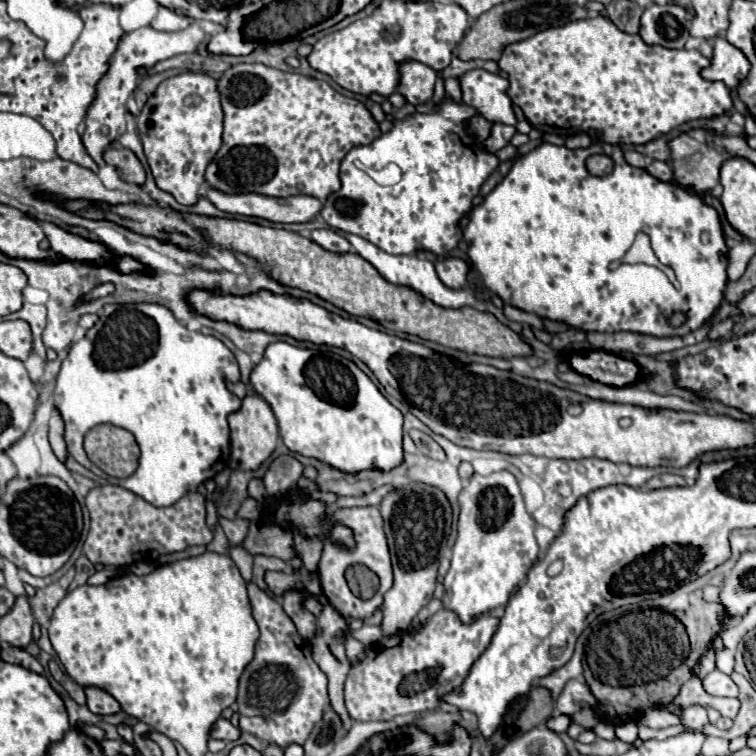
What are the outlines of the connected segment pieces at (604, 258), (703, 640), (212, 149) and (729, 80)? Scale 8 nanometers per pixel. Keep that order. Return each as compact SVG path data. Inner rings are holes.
M542 143L528 155L516 157L502 183L470 211L464 239L470 245L469 260L480 271L488 291L522 311L536 313L542 319L562 321L582 331L638 331L656 337L686 335L714 315L722 303L726 285L728 247L718 213L708 207L702 197L690 195L684 187L662 183L648 171L628 165L624 151L608 143L592 143L588 149ZM590 151L608 155L614 161L614 171L604 177L590 175L586 171ZM640 231L650 235L658 259L676 271L680 285L672 285L668 275L652 265L620 265L618 269L608 269L612 261L624 257L634 243L634 235ZM674 311L686 313L684 325L672 327L668 323Z
M694 591L690 595L690 607L686 611L676 611L674 617L688 629L692 637L692 653L690 653L690 679L694 677L696 661L704 655L708 645L712 643L718 627L718 615L722 607L718 603L702 601L702 593Z
M180 73L158 85L146 101L140 119L140 141L156 185L176 197L178 203L198 201L198 187L204 183L206 165L222 145L224 111L216 77L208 73Z
M716 37L714 43L714 57L710 61L710 67L702 71L702 77L706 81L724 81L728 89L736 91L740 83L750 73L750 61L746 55L730 45L724 37Z

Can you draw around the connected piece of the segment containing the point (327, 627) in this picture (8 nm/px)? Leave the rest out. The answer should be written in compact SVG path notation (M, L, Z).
M326 603L322 615L318 617L318 633L312 637L310 645L312 645L312 657L314 657L314 661L318 663L318 667L320 667L320 669L326 673L326 677L328 677L328 693L330 693L332 707L334 707L334 711L342 717L344 727L348 729L348 727L350 727L350 717L348 717L348 711L346 711L346 707L344 707L344 681L346 681L346 675L348 675L348 671L350 671L350 663L348 663L346 653L344 653L346 637L344 637L344 641L340 641L340 633L344 633L344 629L348 629L344 617L342 617L336 609L332 609L330 603Z

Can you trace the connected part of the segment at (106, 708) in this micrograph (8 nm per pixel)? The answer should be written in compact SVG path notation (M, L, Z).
M88 687L86 697L88 697L88 709L96 715L116 715L122 711L120 703L98 687Z

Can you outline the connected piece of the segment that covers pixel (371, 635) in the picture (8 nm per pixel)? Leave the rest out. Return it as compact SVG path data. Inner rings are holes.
M362 625L358 631L352 633L354 639L362 641L364 645L374 645L376 641L380 641L382 633L380 633L380 627L370 627L370 625Z

